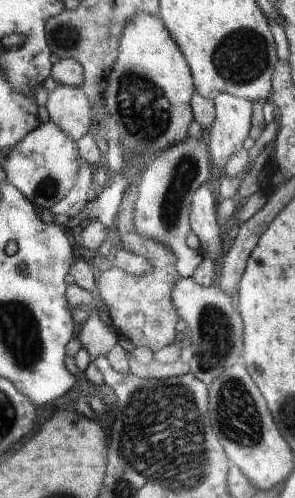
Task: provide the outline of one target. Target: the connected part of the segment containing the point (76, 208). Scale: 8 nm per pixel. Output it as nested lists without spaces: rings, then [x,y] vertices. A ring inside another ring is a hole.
[[[83,165],[79,171],[77,182],[71,192],[59,203],[53,206],[51,212],[57,214],[67,214],[67,216],[77,216],[87,204],[87,194],[91,190],[95,167],[88,168]]]

